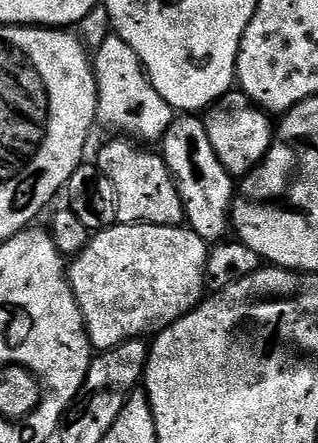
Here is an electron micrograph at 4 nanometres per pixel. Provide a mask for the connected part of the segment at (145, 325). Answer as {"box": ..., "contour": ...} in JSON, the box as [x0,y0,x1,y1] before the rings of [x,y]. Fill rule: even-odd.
{"box":[68,224,208,351],"contour":[[[115,224],[107,228],[107,230],[99,230],[91,237],[87,246],[77,254],[77,257],[69,263],[68,277],[70,287],[78,301],[78,307],[82,313],[82,319],[86,322],[86,335],[90,338],[90,345],[95,351],[110,350],[113,346],[118,346],[122,342],[141,339],[142,334],[157,335],[159,332],[168,329],[173,322],[180,321],[186,314],[192,313],[198,303],[203,301],[204,295],[207,293],[206,277],[204,276],[204,268],[206,267],[206,255],[208,253],[208,244],[195,230],[181,226],[123,226]]]}

